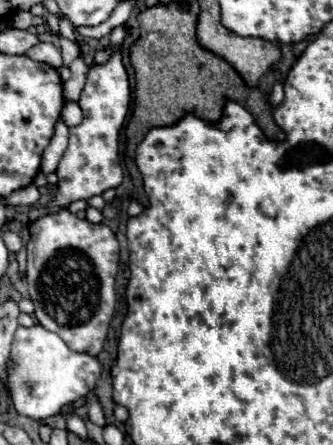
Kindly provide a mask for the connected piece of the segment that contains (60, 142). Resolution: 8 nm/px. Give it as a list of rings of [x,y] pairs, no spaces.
[[[60,117],[58,123],[56,123],[56,131],[54,131],[54,137],[50,141],[50,145],[46,147],[44,151],[44,157],[42,157],[42,173],[52,173],[58,165],[58,159],[62,157],[64,149],[68,145],[68,125],[64,123],[64,119]]]

